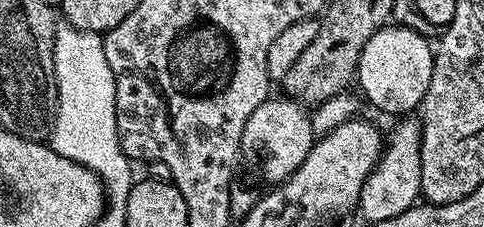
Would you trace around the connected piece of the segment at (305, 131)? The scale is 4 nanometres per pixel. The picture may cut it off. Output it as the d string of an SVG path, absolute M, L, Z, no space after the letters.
M269 96L245 120L245 132L241 136L241 154L252 162L254 169L271 184L286 182L311 154L317 135L311 123L308 107L294 98Z

